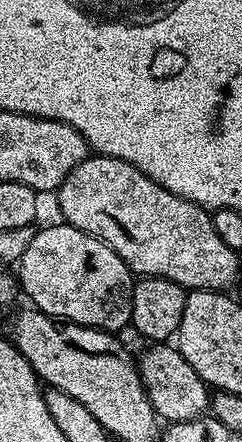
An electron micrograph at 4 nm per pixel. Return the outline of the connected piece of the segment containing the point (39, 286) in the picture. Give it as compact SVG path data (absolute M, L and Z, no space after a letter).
M62 221L56 223L56 227L47 227L44 231L37 232L18 256L17 280L22 294L27 294L35 302L32 304L52 319L112 333L130 324L133 273L125 265L125 261L121 261L121 257L117 257L117 253L97 237L76 227L69 227Z

